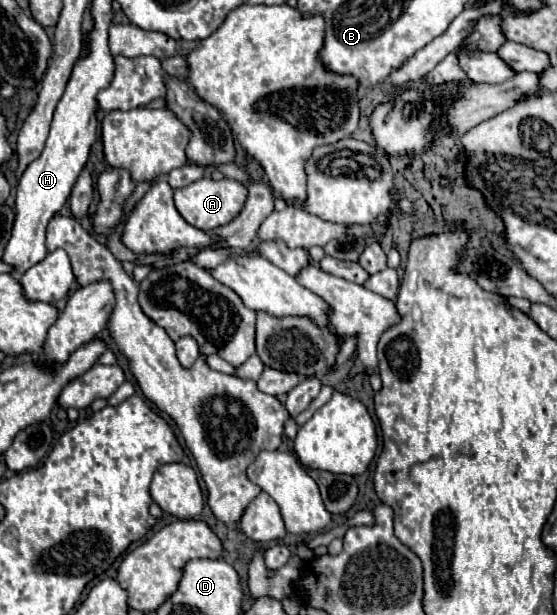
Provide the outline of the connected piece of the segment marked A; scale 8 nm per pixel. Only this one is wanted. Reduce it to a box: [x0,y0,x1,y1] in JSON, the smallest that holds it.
[173,176,247,232]

